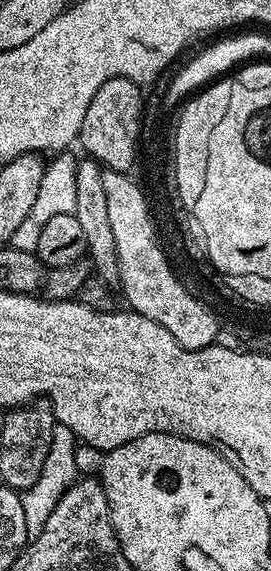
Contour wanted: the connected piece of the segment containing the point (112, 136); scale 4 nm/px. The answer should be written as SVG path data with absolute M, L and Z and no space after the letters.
M123 77L108 79L92 95L92 103L88 103L88 111L84 114L84 123L78 132L78 141L87 149L89 156L99 165L116 173L126 173L134 165L134 156L140 153L140 138L142 135L143 90L136 83Z

